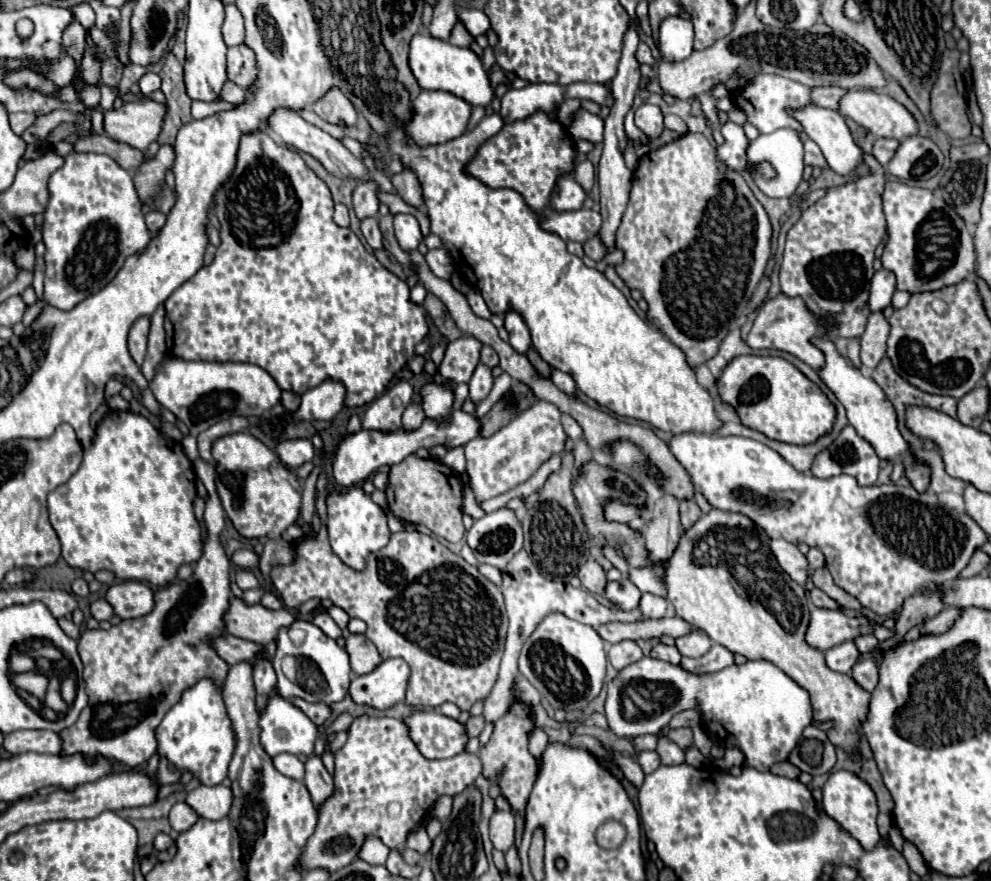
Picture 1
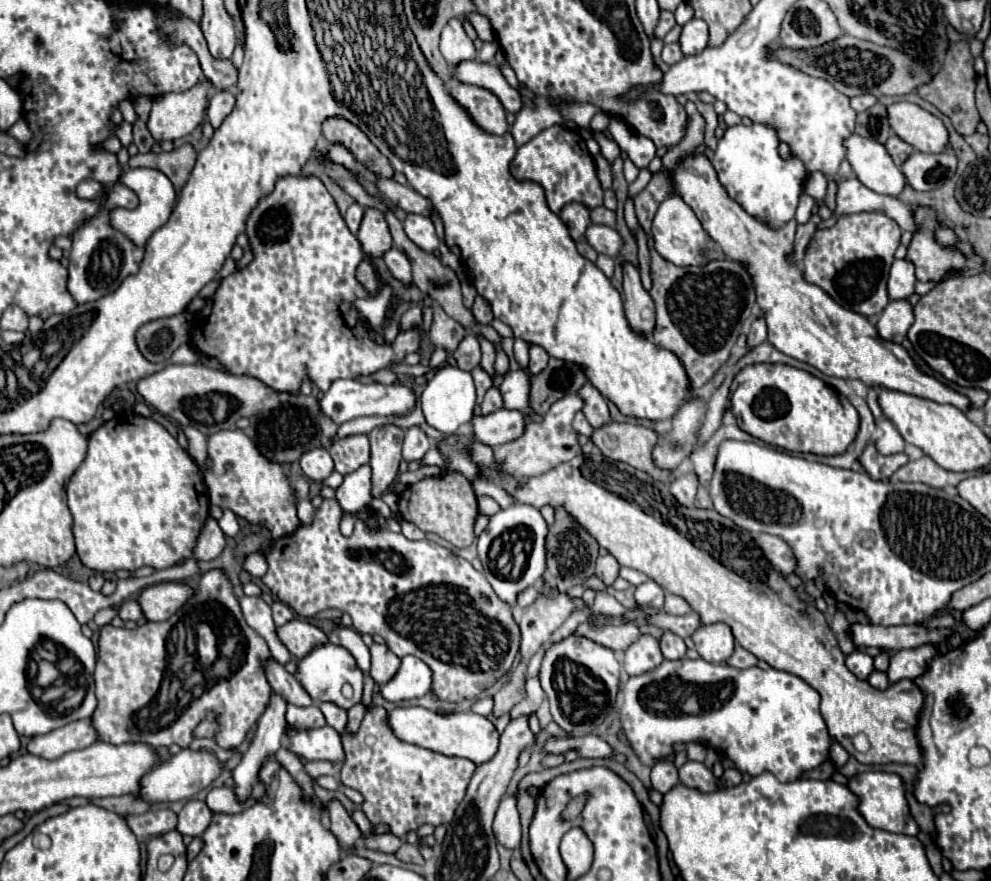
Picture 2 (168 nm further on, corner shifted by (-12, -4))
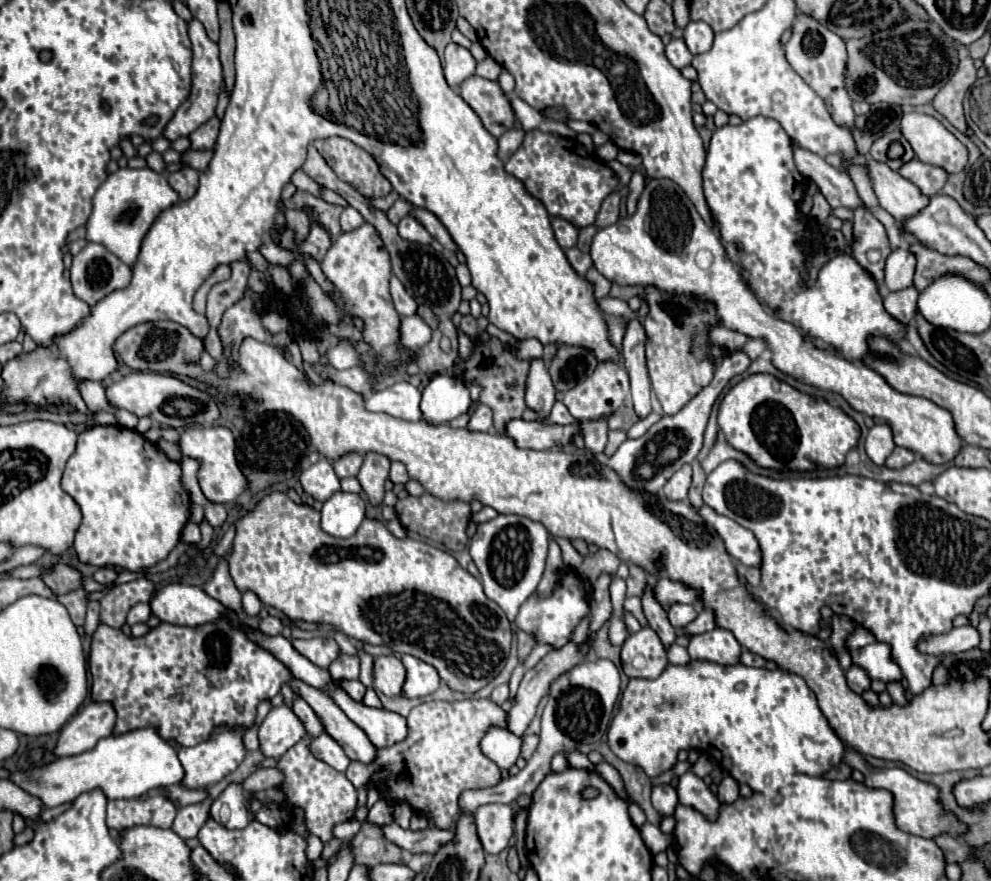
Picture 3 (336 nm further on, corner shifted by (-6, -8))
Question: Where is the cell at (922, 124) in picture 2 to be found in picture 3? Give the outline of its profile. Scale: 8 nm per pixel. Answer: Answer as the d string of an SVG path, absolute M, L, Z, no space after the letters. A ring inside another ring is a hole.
M904 113L900 131L912 145L916 157L924 163L958 173L968 161L966 147L934 117L924 113Z

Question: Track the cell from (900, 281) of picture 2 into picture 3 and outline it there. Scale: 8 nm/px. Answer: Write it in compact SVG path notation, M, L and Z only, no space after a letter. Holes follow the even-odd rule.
M906 247L892 251L890 257L886 259L886 277L884 277L886 287L890 291L900 291L910 287L914 269L916 269L914 253L910 253Z

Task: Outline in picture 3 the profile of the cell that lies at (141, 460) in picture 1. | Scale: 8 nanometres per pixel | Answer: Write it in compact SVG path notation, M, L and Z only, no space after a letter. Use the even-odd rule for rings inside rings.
M94 425L90 429L82 431L78 435L76 451L68 459L68 465L66 465L66 471L64 471L64 477L62 477L62 489L78 503L78 507L82 511L82 523L80 523L80 527L76 531L76 539L74 539L76 555L78 555L78 559L82 563L88 563L88 565L94 565L94 567L120 567L120 569L128 569L128 571L138 571L138 569L144 569L144 567L152 567L158 561L164 561L168 557L168 553L178 545L180 535L182 535L182 529L184 529L184 525L190 519L190 505L192 505L192 501L190 501L188 491L182 485L182 469L180 469L180 463L178 461L172 461L156 443L148 441L142 433L138 433L134 429L126 429L126 427Z

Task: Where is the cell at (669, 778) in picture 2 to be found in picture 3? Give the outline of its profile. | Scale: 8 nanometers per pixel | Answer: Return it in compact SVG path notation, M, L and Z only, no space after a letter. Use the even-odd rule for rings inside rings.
M654 785L652 787L652 805L660 815L672 815L678 805L678 795L672 785Z

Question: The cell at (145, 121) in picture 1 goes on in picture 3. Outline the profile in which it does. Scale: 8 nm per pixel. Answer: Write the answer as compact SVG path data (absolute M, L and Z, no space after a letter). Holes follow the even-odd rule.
M190 19L188 35L190 35L192 49L194 49L192 89L190 89L188 99L176 109L174 117L168 121L166 129L162 131L162 137L166 137L168 141L174 141L174 139L178 139L182 135L190 135L192 131L196 131L202 123L206 123L214 115L218 93L220 93L220 85L222 85L222 65L220 65L220 59L218 59L218 45L208 39L208 35L204 31L204 25L198 19Z

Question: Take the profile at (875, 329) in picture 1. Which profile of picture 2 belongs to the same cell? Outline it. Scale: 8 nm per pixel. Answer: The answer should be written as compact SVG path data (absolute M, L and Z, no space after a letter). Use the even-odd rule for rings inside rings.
M898 299L898 301L890 301L886 305L876 327L878 327L880 337L902 343L902 339L908 333L912 323L914 323L914 307L910 305L908 299Z

